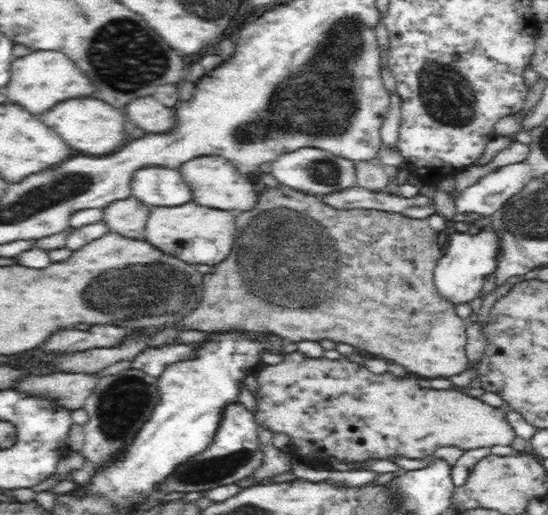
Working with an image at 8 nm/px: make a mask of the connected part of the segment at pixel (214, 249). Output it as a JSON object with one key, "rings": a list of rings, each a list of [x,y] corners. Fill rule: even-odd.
{"rings":[[[195,202],[181,204],[179,208],[151,206],[142,239],[167,256],[179,258],[189,264],[215,266],[223,263],[232,254],[236,240],[234,212],[223,212],[215,208],[203,208]]]}

